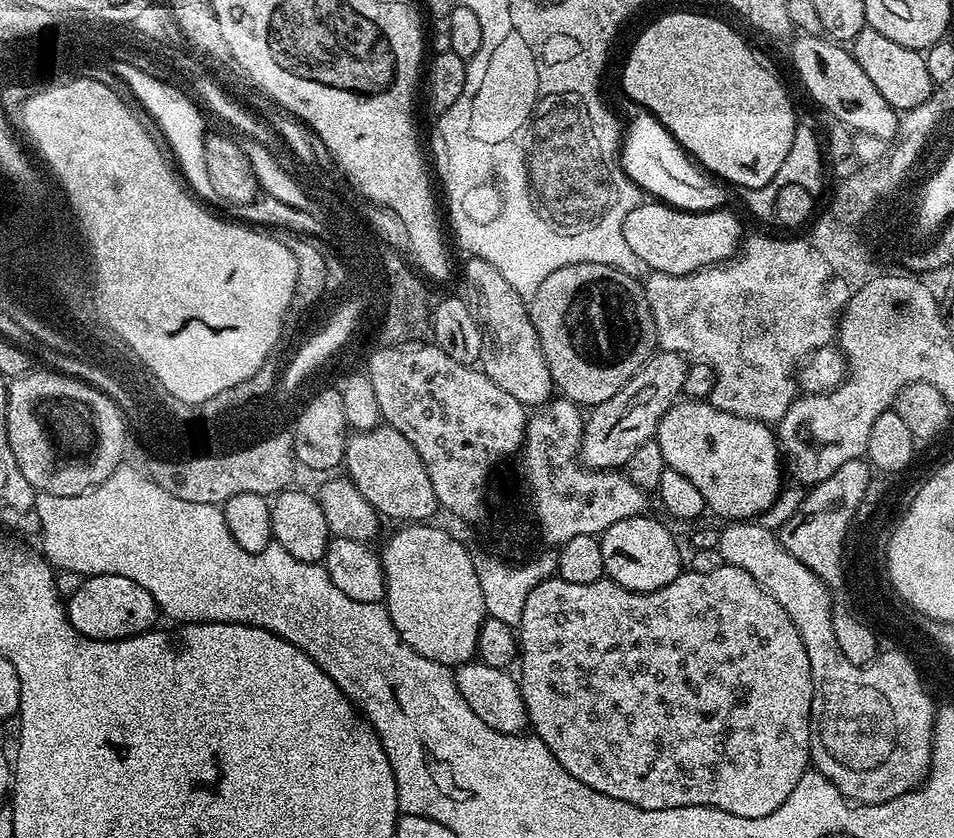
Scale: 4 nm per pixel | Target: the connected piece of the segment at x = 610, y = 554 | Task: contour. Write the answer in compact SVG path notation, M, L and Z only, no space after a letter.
M651 515L631 516L622 522L614 522L599 537L602 546L602 562L604 563L604 574L607 579L613 580L618 586L622 586L631 592L653 592L678 578L682 571L680 565L680 548L672 537L672 532L664 524L651 520Z

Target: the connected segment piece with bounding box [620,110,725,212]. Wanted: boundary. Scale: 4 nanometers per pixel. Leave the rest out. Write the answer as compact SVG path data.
M640 110L637 113L637 116L629 124L626 124L620 149L620 160L624 163L628 177L649 197L670 204L674 208L686 212L711 212L719 209L723 205L720 203L724 200L725 185L717 182L699 164L695 163L692 157L680 147L678 141L660 125L659 120L651 112Z

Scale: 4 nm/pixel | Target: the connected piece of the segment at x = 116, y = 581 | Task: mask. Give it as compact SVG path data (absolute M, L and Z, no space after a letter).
M102 574L81 579L79 583L73 590L72 597L67 597L66 607L68 621L72 623L74 630L78 630L80 636L91 640L124 640L128 636L141 636L157 627L158 609L154 598L150 598L150 590L142 590L138 582L130 582L130 578L122 578L118 574Z

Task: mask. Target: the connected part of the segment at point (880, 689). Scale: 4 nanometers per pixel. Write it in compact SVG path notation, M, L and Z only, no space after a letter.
M737 520L735 522L725 523L720 528L720 537L718 538L716 551L719 552L723 563L729 564L730 566L738 566L738 570L746 570L746 574L750 574L750 578L754 578L754 582L762 585L772 595L774 602L778 602L778 606L782 606L782 610L786 610L786 614L790 614L790 622L794 622L798 634L802 634L802 642L806 646L806 655L810 658L810 674L812 675L812 709L810 710L811 767L815 771L822 773L847 800L857 804L881 804L887 800L898 798L907 792L916 791L924 783L924 779L927 778L928 767L932 764L932 731L934 730L934 722L936 721L937 705L935 703L932 704L931 694L924 689L922 674L912 672L912 668L909 667L909 663L913 660L913 657L900 650L899 652L886 652L884 650L877 655L873 663L855 664L854 662L850 662L850 658L846 658L846 654L842 654L842 650L838 646L838 638L834 638L831 592L828 591L827 586L818 578L818 574L814 574L814 570L810 570L810 566L802 566L802 562L798 558L794 558L794 554L790 554L790 550L786 550L782 546L779 535L773 529L771 532L770 529L763 528L760 522Z

